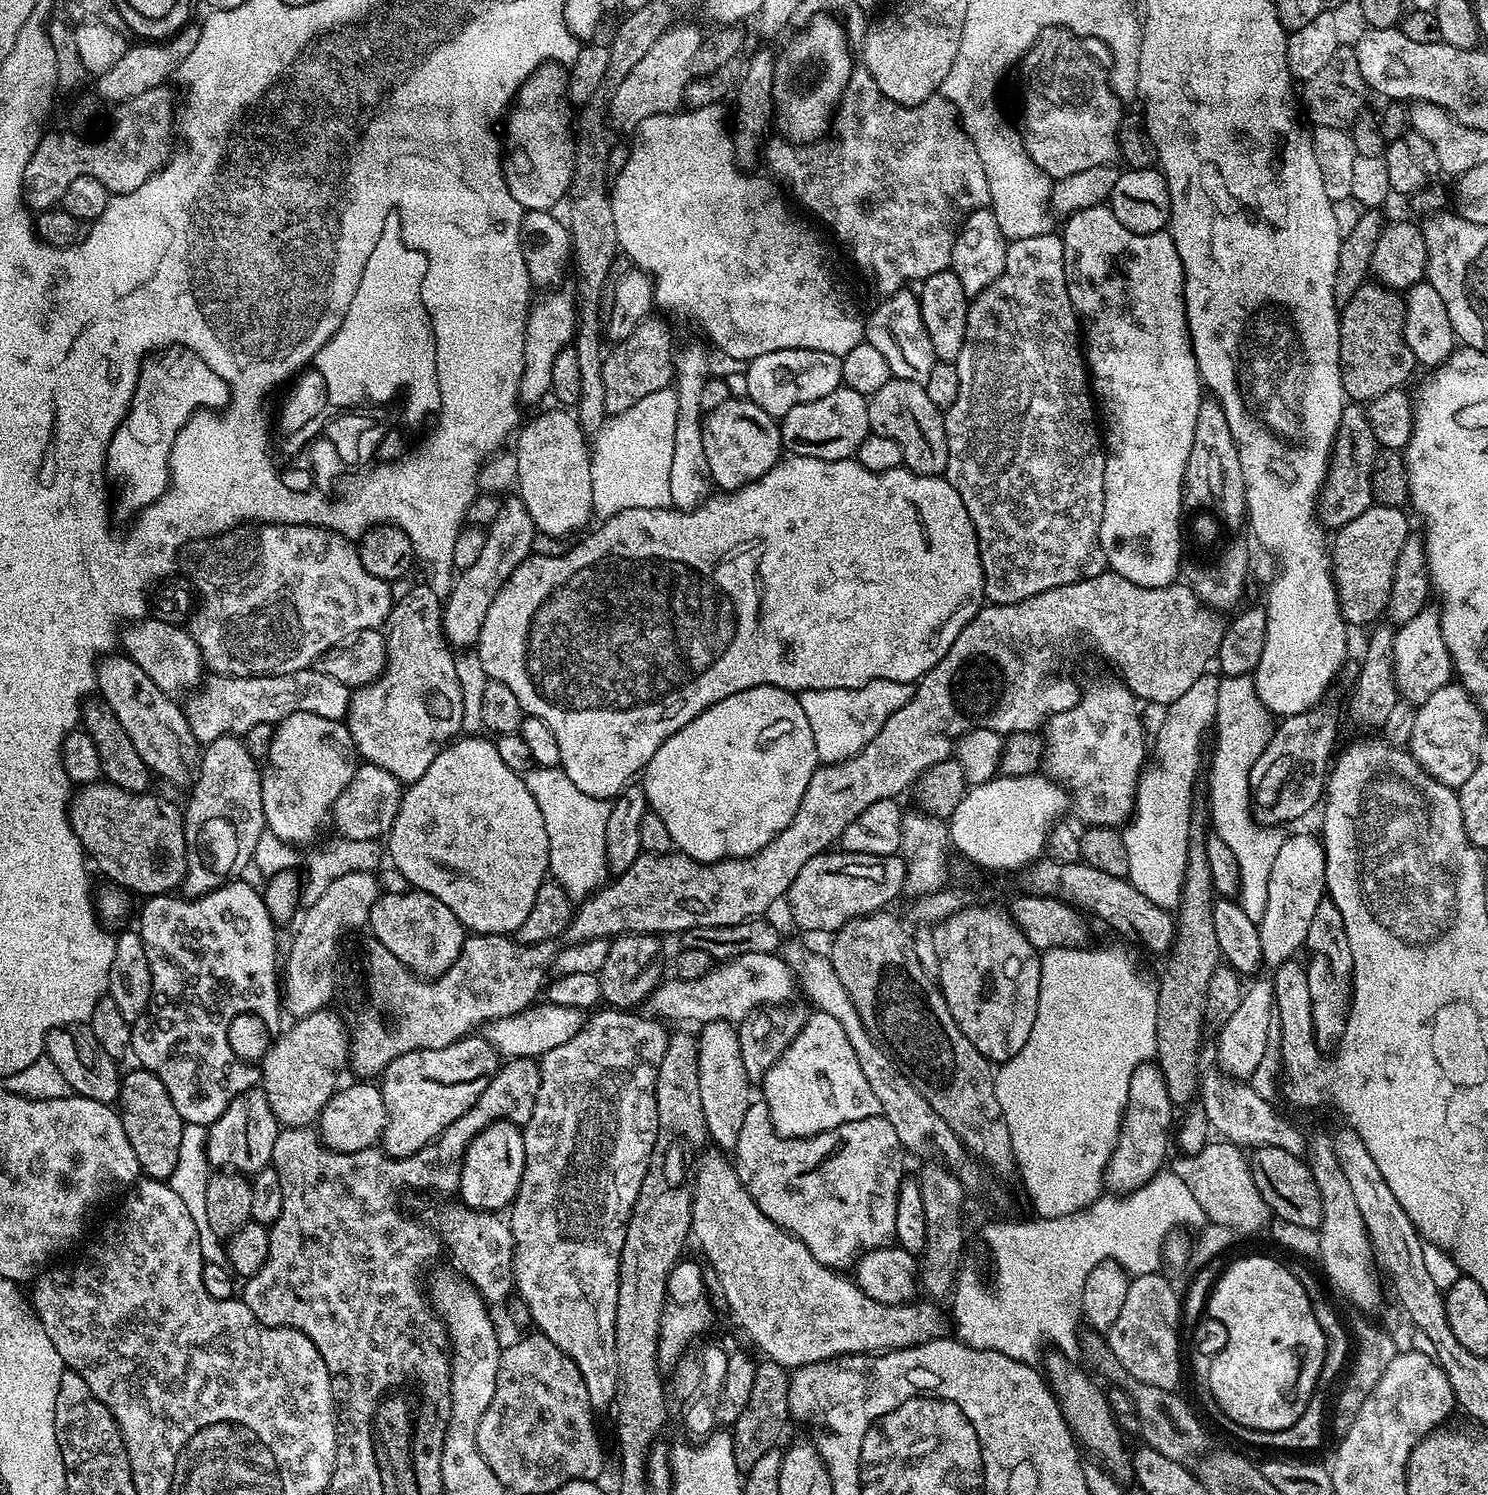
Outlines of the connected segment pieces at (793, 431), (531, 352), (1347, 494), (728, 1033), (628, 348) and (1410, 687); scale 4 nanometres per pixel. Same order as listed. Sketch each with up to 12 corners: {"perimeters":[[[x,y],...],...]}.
{"perimeters":[[[835,388],[779,421],[785,453],[850,460],[868,397]],[[548,290],[531,305],[520,403],[552,390],[573,343],[576,302]],[[1345,403],[1318,515],[1325,529],[1373,507],[1376,435]],[[699,1029],[698,1087],[709,1141],[735,1149],[750,1103],[738,1031]],[[642,321],[604,358],[607,415],[674,380],[672,332]],[[1440,613],[1395,633],[1396,690],[1419,706],[1454,680]]]}

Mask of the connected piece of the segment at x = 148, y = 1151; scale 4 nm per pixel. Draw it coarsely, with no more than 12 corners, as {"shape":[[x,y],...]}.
{"shape":[[121,1079],[118,1111],[141,1173],[169,1181],[185,1123],[162,1080]]}

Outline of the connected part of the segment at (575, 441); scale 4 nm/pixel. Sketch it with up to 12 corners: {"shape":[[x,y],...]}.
{"shape":[[567,409],[519,429],[516,488],[537,531],[593,517],[588,438]]}

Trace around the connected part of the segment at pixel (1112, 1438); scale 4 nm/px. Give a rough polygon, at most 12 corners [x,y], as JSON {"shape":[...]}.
{"shape":[[1059,1350],[1042,1360],[1085,1453],[1125,1463],[1103,1390]]}

